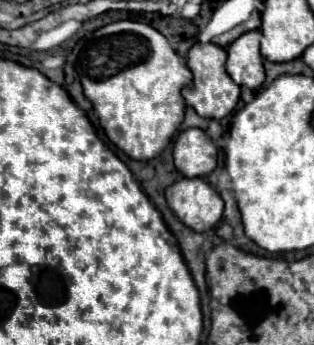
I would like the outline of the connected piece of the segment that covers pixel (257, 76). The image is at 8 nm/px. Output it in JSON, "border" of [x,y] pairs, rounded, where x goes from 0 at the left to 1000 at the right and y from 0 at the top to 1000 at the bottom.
{"border":[[[803,87],[771,99],[758,116],[745,116],[720,145],[732,145],[732,168],[720,180],[720,209],[732,214],[732,226],[758,243],[758,249],[783,249],[783,255],[828,255],[841,238],[841,174],[828,157],[828,87]]]}

